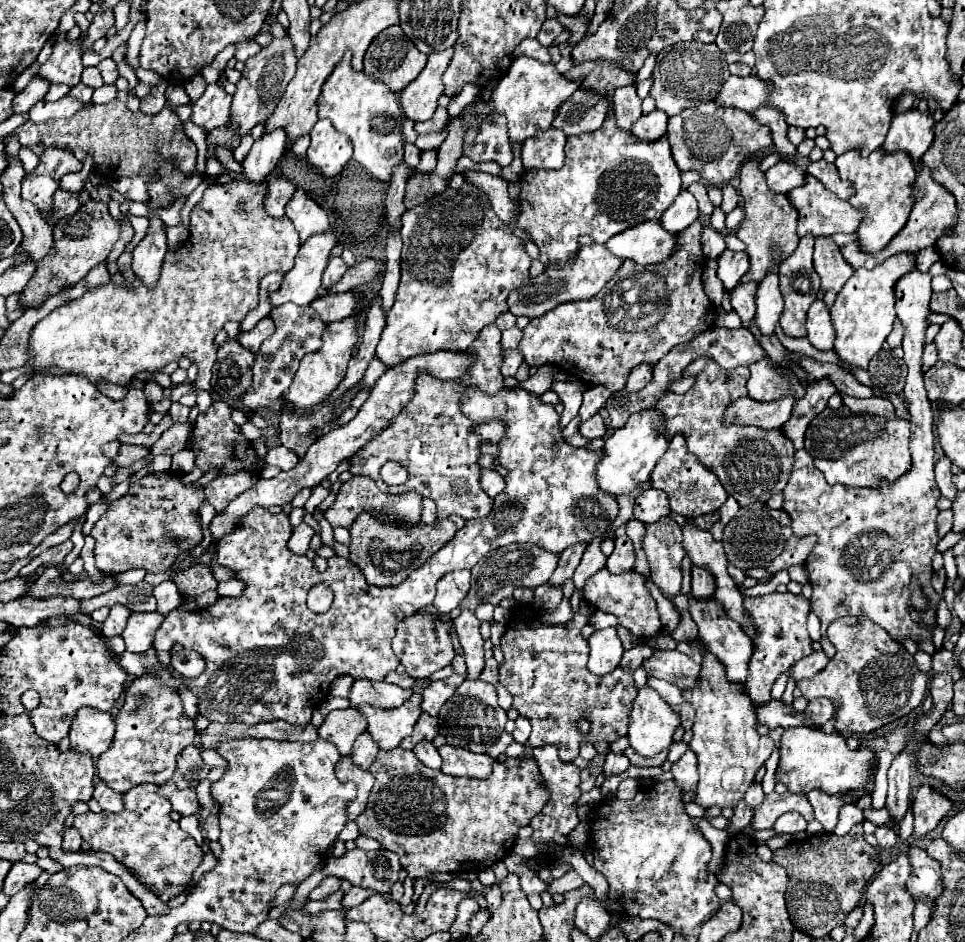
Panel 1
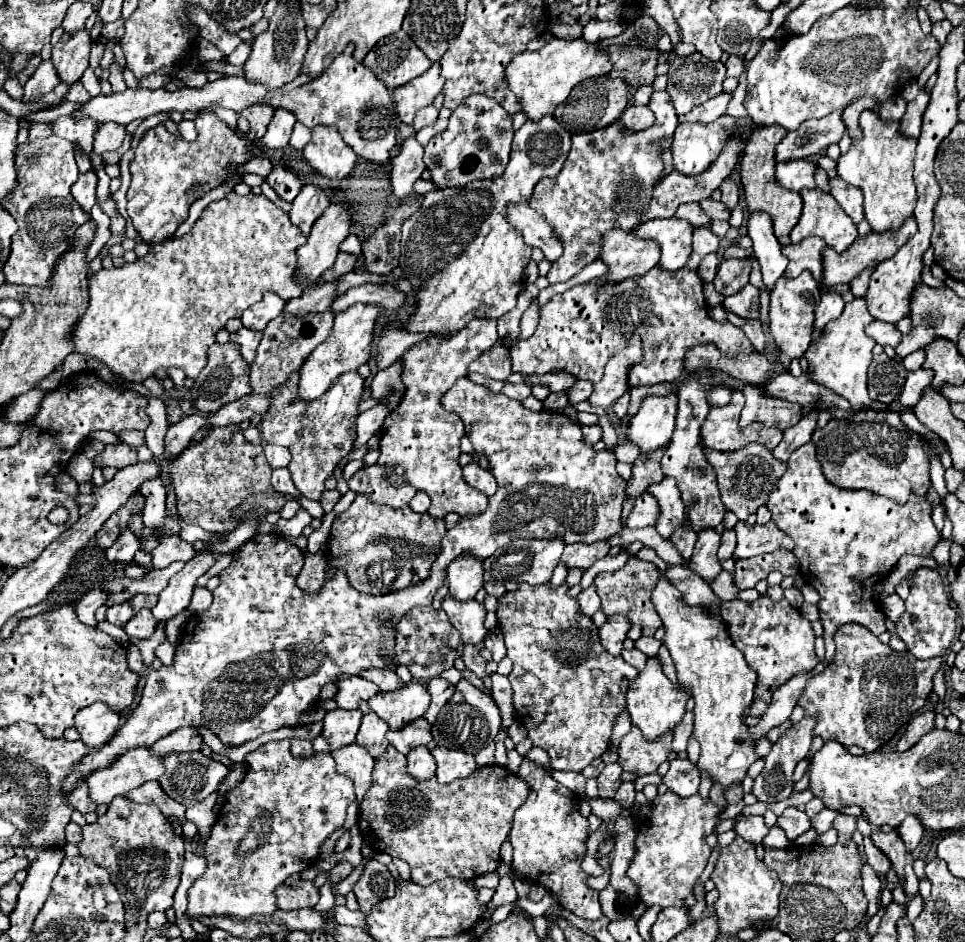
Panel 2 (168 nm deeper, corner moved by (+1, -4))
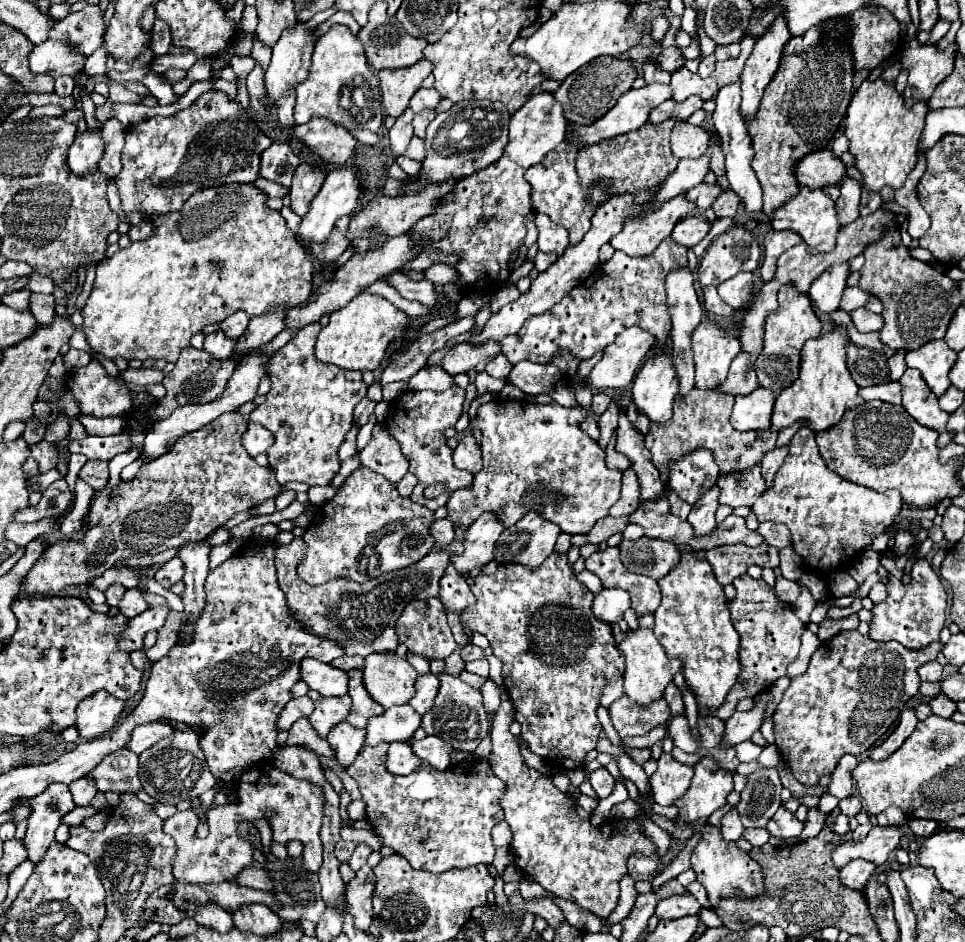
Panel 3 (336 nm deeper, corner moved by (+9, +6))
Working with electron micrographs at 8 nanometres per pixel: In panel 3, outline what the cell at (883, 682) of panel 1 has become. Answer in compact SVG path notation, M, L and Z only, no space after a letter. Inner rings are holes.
M846 630L836 634L834 638L820 644L820 648L812 654L806 674L794 678L786 688L778 710L774 712L774 736L776 746L782 758L786 758L794 778L804 786L816 786L818 778L824 774L832 774L838 760L844 754L860 756L868 748L872 748L894 724L898 714L904 710L904 704L918 694L920 678L916 668L936 660L942 652L944 642L932 642L922 650L906 650L898 642L874 642L868 636L862 636L858 630ZM856 712L856 738L852 738L852 718Z

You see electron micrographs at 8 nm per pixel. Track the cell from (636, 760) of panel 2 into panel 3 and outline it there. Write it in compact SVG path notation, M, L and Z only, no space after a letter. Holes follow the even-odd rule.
M622 696L608 706L608 714L618 736L626 738L626 736L644 736L652 728L664 724L670 718L670 708L664 698L650 704L650 708L634 708L634 702Z

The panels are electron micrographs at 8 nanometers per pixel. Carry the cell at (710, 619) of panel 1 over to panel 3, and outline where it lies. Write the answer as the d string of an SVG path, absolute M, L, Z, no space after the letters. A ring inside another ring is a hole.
M642 536L638 540L622 540L618 548L620 560L630 572L644 574L654 580L666 576L680 558L676 544L666 540L654 540L648 536Z

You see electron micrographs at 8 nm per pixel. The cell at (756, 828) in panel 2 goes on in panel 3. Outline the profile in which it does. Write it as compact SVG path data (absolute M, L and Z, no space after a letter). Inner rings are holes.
M730 810L724 818L722 818L722 824L720 824L720 832L722 832L722 838L724 840L738 840L742 838L742 832L744 832L744 826L740 822L740 816L736 810Z

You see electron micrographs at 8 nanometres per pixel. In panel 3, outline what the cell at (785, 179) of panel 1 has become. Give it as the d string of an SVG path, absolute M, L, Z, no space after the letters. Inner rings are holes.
M818 150L796 164L796 178L810 188L840 186L846 178L846 164L832 150Z

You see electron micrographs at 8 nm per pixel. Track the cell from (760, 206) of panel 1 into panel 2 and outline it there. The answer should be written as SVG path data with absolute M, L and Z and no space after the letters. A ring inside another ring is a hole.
M766 126L752 134L752 138L746 144L742 162L740 162L740 176L742 176L742 188L746 198L748 216L752 212L766 212L772 218L774 234L782 246L790 244L790 230L798 224L800 212L802 212L802 198L796 192L782 190L774 180L774 148L780 144L780 140L786 136L786 128L782 126Z

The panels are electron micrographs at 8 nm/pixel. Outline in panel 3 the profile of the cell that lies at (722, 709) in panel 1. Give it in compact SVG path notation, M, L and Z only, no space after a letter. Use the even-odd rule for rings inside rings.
M687 551L680 553L679 563L669 574L658 580L658 585L662 590L662 604L654 612L656 616L654 634L658 642L664 646L668 658L680 658L684 662L684 678L688 686L694 690L698 704L718 708L740 674L740 660L738 660L740 636L734 630L732 620L730 620L728 598L724 594L724 586L718 584L718 580L714 578L714 572L708 560L700 560Z

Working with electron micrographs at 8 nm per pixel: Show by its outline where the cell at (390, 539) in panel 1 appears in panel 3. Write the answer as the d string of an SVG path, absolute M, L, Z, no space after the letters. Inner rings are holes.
M358 468L346 478L346 482L340 486L338 494L330 502L316 508L310 526L302 536L302 540L306 542L306 554L298 564L298 576L308 584L324 584L334 578L366 582L384 572L406 568L424 558L426 552L430 552L430 548L434 546L434 538L430 534L432 522L432 510L412 502L410 498L400 496L396 486L390 484L390 480L386 480L384 476Z

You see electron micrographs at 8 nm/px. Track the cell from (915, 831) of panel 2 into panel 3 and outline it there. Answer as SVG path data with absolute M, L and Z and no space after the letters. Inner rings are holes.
M874 826L868 832L868 836L858 840L858 842L856 840L844 840L838 846L838 850L832 852L832 862L838 870L856 858L862 858L862 860L874 862L876 866L882 866L888 860L890 852L896 850L900 836L902 836L902 828Z

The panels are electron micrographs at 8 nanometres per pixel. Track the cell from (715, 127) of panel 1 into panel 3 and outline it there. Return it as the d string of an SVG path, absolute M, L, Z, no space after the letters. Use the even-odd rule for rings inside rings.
M678 122L672 130L672 154L678 158L698 158L708 148L708 132L700 126Z

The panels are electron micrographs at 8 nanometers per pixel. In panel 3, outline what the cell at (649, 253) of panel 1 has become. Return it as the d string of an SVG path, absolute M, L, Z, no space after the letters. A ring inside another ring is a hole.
M702 214L686 216L686 218L682 218L674 226L672 240L682 244L682 246L686 246L686 248L692 248L692 246L696 246L710 232L710 226L712 226L712 222L706 220Z

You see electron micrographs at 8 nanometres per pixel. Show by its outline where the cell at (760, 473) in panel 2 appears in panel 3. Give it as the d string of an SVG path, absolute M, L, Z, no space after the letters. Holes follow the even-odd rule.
M756 466L742 474L720 476L718 488L720 488L720 504L732 508L752 506L758 500L758 496L762 496L762 490L766 490L760 468Z

